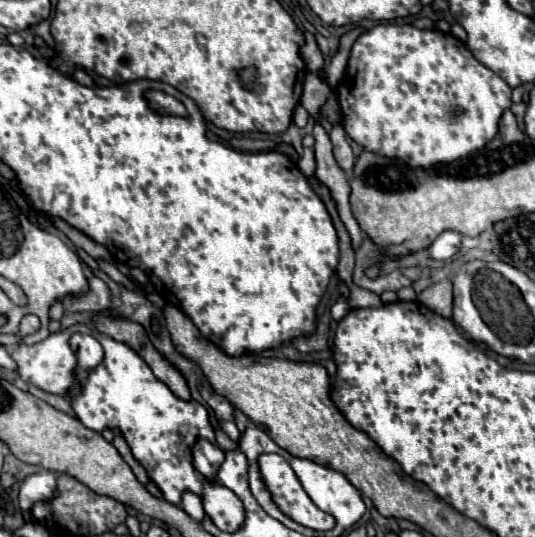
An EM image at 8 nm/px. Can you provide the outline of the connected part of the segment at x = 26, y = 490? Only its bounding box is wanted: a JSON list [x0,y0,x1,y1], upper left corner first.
[18,471,56,511]

